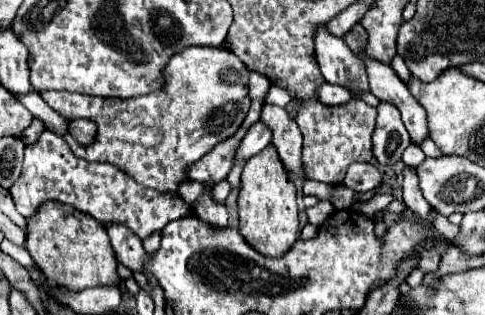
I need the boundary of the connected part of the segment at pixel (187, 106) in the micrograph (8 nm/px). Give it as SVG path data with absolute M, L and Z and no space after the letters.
M188 47L176 55L172 55L168 59L168 65L164 67L162 71L164 75L164 89L160 91L152 91L148 95L140 95L140 97L132 97L132 99L114 99L114 97L90 97L90 95L80 95L80 93L62 93L62 91L42 91L42 99L58 113L62 115L66 121L74 121L74 119L90 119L97 125L96 141L88 147L80 147L76 143L72 143L70 137L66 137L66 141L70 143L70 149L82 157L82 159L88 159L88 161L98 161L98 163L110 163L114 167L118 167L120 171L124 171L126 175L130 175L132 179L136 179L140 185L144 187L150 187L150 189L156 189L160 193L178 193L180 189L180 183L182 181L188 181L188 169L190 165L194 165L198 159L202 159L204 155L208 155L218 143L230 139L242 125L246 113L248 113L248 107L250 107L250 97L248 97L248 69L244 67L244 63L240 63L240 59L236 59L234 53L228 53L220 47Z

